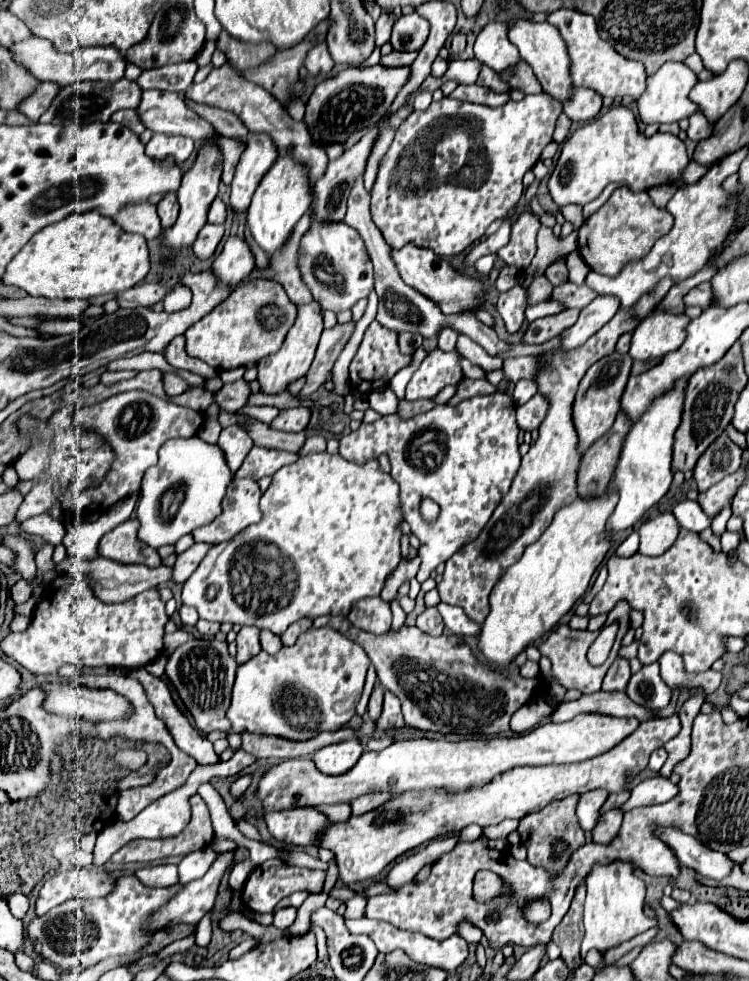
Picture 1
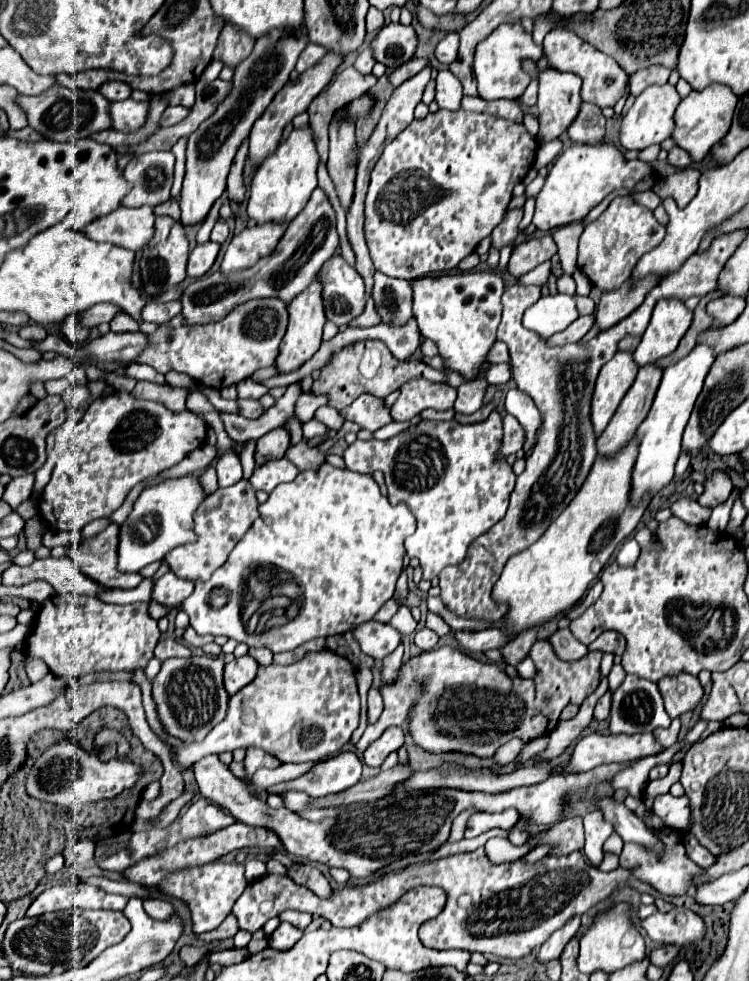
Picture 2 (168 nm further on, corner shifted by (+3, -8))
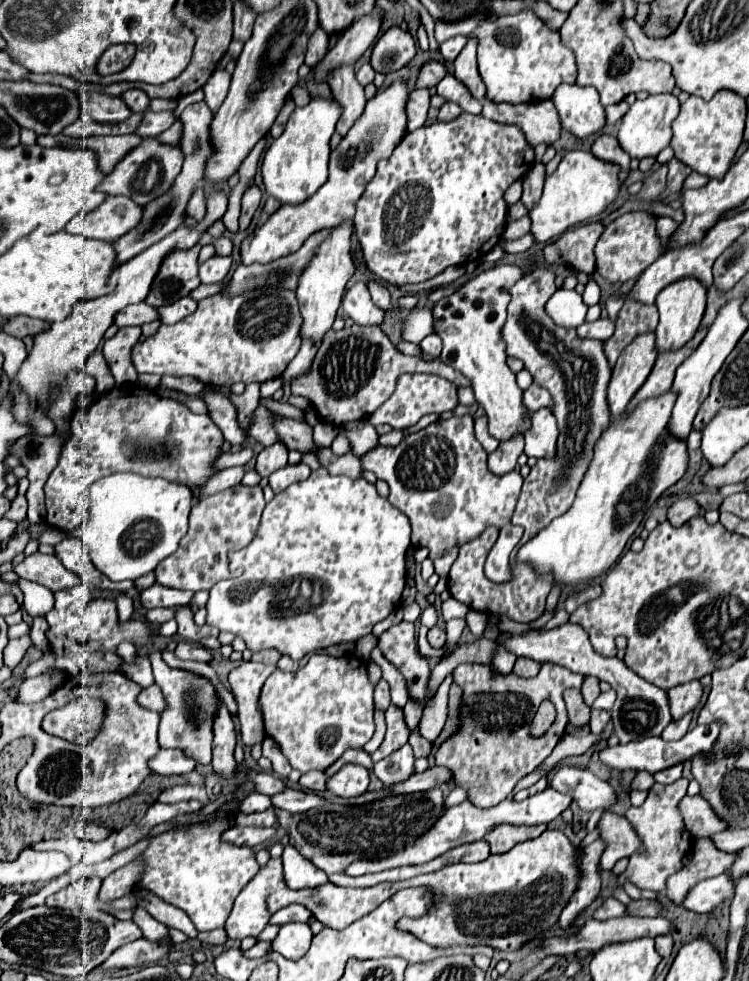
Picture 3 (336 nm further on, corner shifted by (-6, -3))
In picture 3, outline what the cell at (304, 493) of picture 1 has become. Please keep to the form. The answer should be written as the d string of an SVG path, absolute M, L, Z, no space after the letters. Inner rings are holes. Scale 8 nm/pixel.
M319 467L307 481L293 483L277 493L263 511L255 539L245 549L229 555L229 569L241 571L241 575L213 585L207 603L207 625L241 637L251 651L277 649L293 661L301 661L307 653L329 645L355 643L369 635L375 623L383 621L401 605L401 593L407 579L405 553L411 545L409 537L409 519L387 499L379 497L375 485L365 479L331 475L325 467ZM295 579L309 579L313 593L309 599L293 599L291 605L283 605L277 597L277 587L285 587Z

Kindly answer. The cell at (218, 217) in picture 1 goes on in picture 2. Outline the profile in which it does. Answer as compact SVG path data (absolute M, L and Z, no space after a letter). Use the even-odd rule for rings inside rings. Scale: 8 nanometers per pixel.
M218 220L216 224L214 224L214 230L212 230L212 236L210 236L214 242L218 242L218 244L222 244L226 238L228 238L228 224L226 222L222 222L222 220Z

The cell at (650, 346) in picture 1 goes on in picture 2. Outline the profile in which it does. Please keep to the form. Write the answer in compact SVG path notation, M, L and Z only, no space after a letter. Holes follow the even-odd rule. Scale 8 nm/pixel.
M676 298L660 300L638 348L634 350L634 362L638 366L648 366L658 358L672 354L690 324L692 312L686 310L684 302Z

